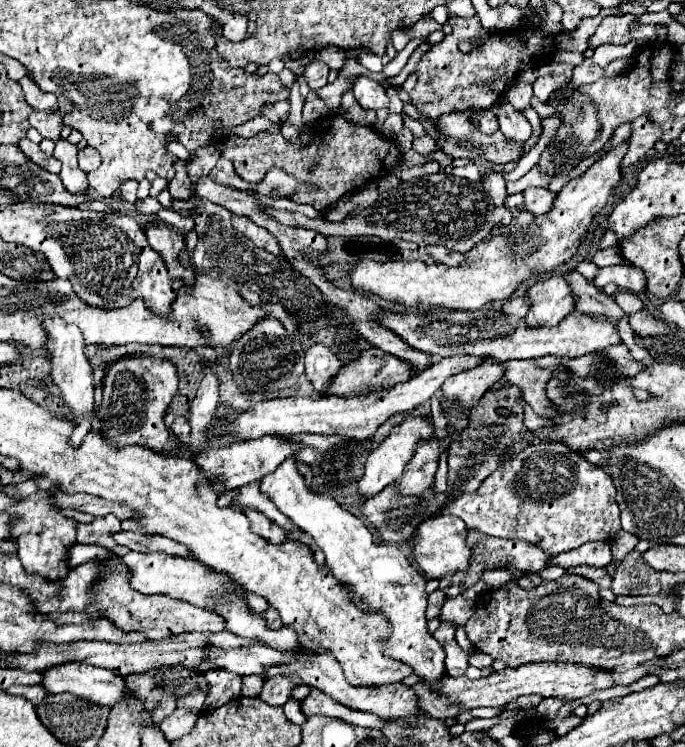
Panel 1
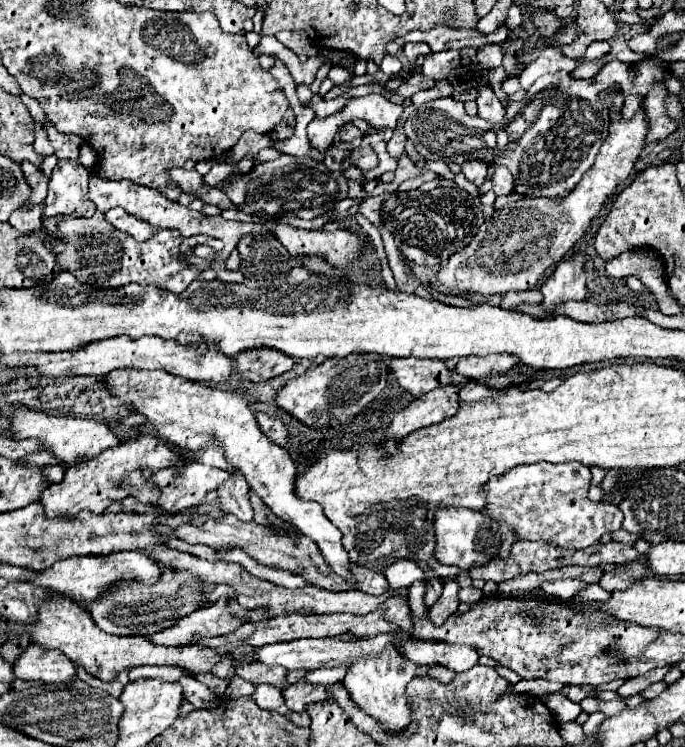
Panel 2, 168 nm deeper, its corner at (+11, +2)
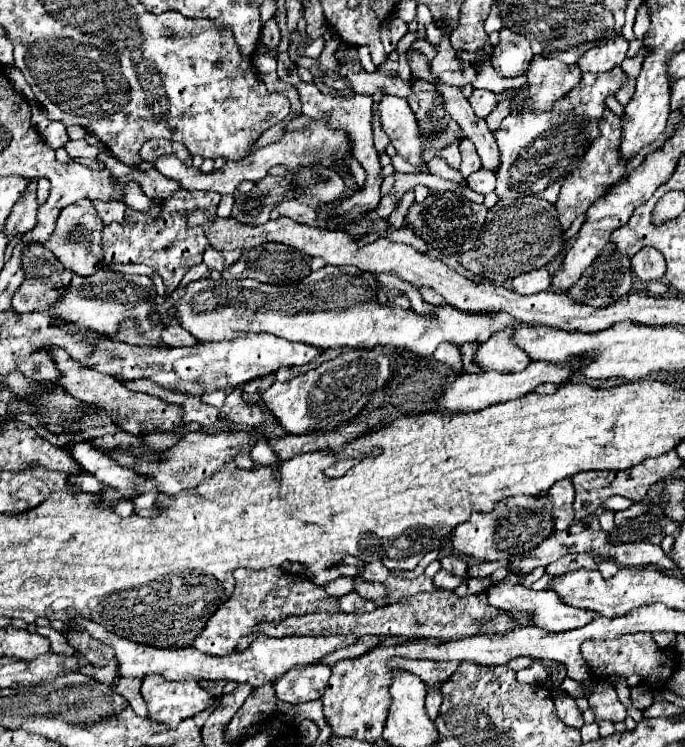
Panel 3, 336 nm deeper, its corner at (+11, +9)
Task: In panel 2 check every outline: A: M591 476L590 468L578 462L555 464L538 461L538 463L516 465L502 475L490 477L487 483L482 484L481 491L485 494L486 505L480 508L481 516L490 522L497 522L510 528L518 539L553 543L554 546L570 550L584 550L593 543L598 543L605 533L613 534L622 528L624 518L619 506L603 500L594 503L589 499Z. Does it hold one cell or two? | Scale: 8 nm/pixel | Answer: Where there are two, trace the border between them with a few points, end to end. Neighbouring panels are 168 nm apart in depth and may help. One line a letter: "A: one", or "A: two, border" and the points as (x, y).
A: one

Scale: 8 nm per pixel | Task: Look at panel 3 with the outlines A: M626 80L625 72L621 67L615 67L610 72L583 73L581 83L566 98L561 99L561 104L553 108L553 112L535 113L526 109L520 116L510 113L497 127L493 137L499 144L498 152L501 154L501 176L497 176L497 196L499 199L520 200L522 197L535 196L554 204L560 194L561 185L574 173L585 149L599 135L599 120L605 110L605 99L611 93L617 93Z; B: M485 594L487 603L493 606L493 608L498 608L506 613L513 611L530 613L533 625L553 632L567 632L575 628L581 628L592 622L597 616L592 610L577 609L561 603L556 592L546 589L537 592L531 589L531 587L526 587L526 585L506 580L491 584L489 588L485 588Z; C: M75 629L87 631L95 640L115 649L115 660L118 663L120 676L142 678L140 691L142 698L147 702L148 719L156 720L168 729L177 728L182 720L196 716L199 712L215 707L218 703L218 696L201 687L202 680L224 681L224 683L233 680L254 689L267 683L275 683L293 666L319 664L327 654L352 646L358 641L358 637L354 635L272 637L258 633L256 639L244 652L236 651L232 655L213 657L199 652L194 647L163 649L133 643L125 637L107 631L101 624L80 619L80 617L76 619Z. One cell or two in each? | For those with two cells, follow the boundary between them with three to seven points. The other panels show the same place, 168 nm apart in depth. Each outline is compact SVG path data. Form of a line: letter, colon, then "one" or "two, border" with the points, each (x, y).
A: one
B: one
C: two, border (142, 679), (148, 674), (157, 673), (166, 679), (194, 679), (199, 681)

